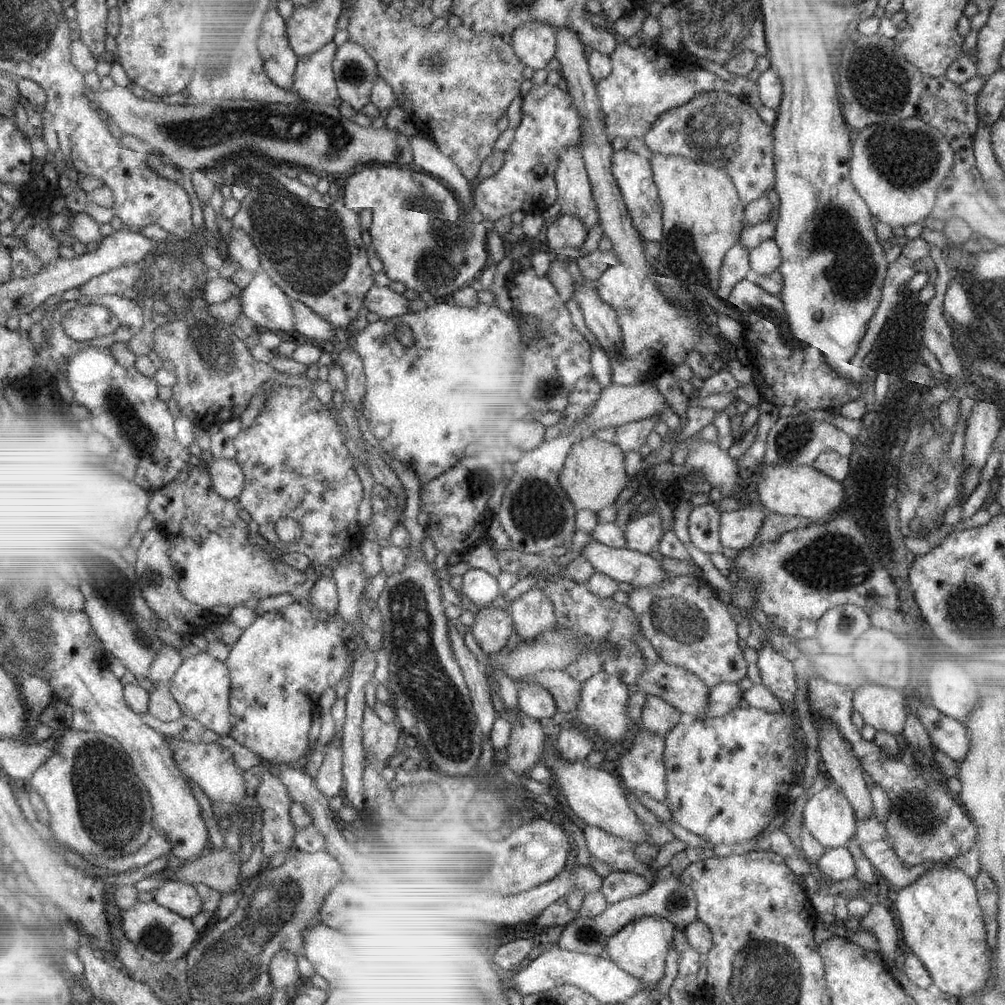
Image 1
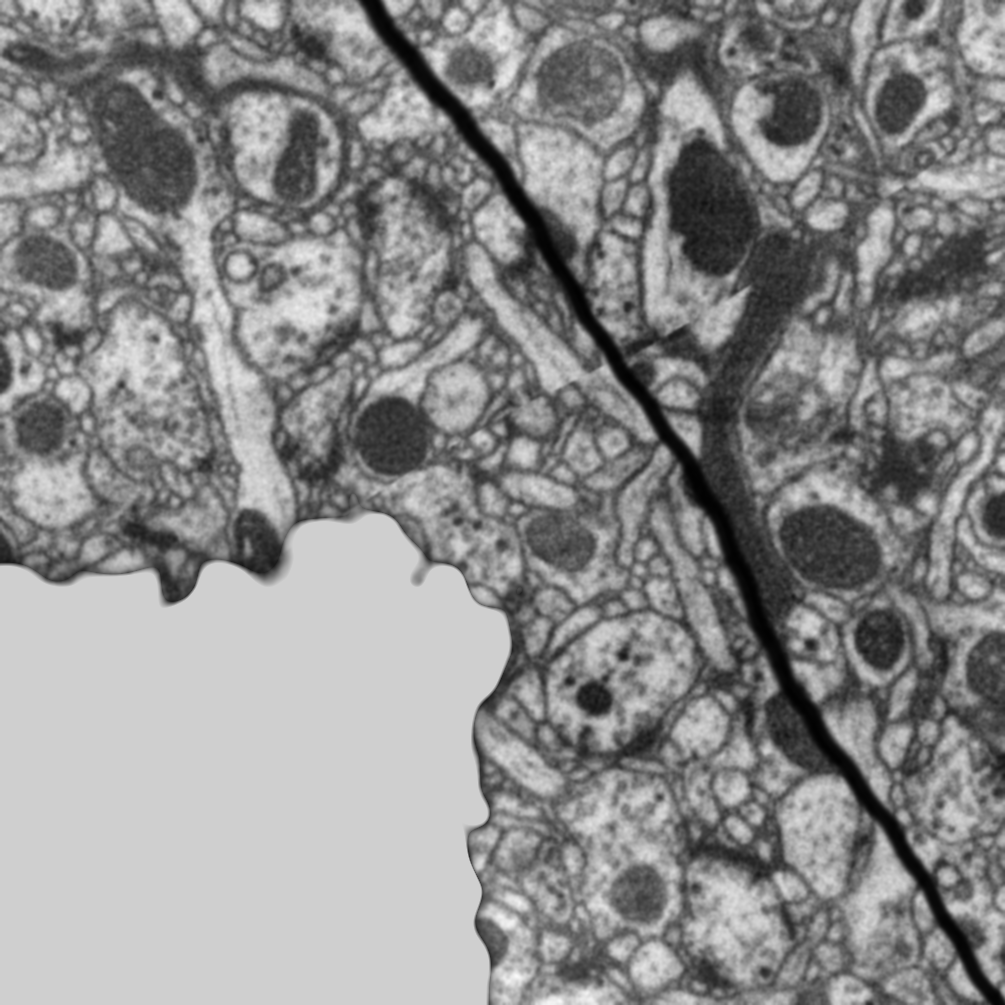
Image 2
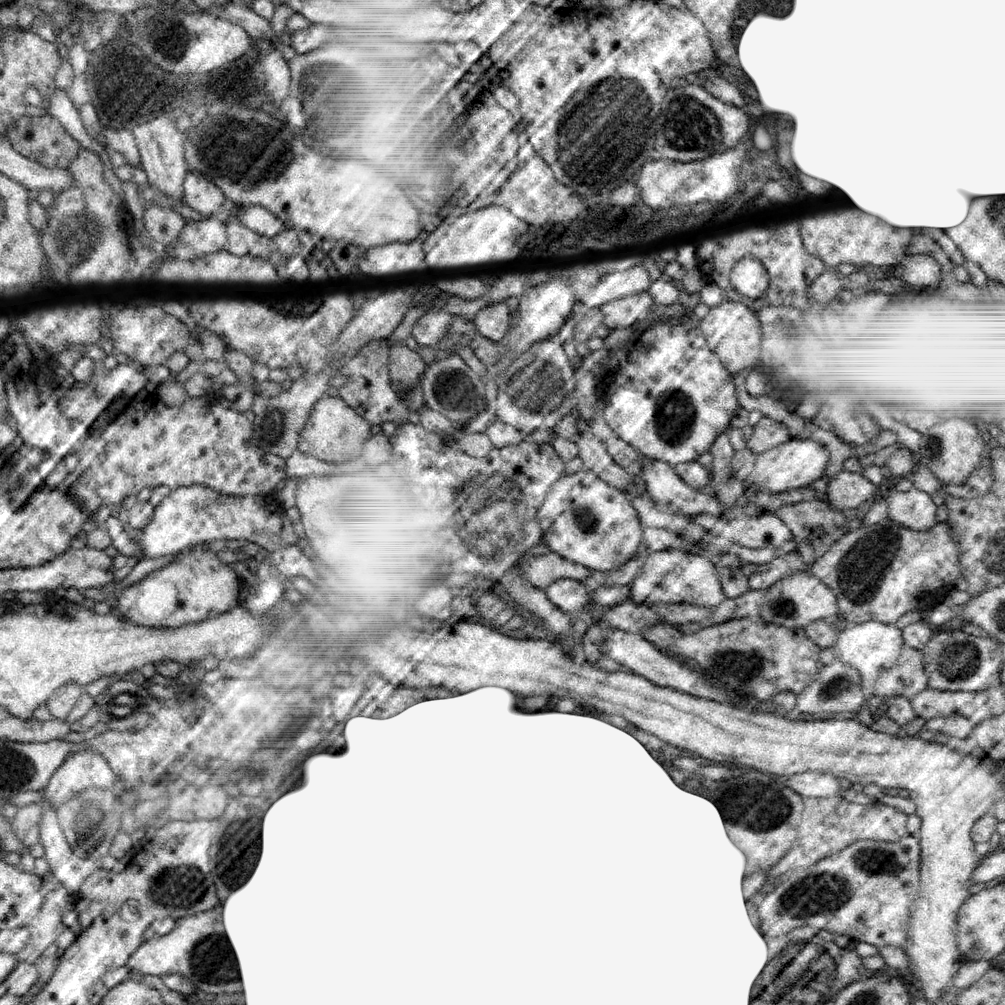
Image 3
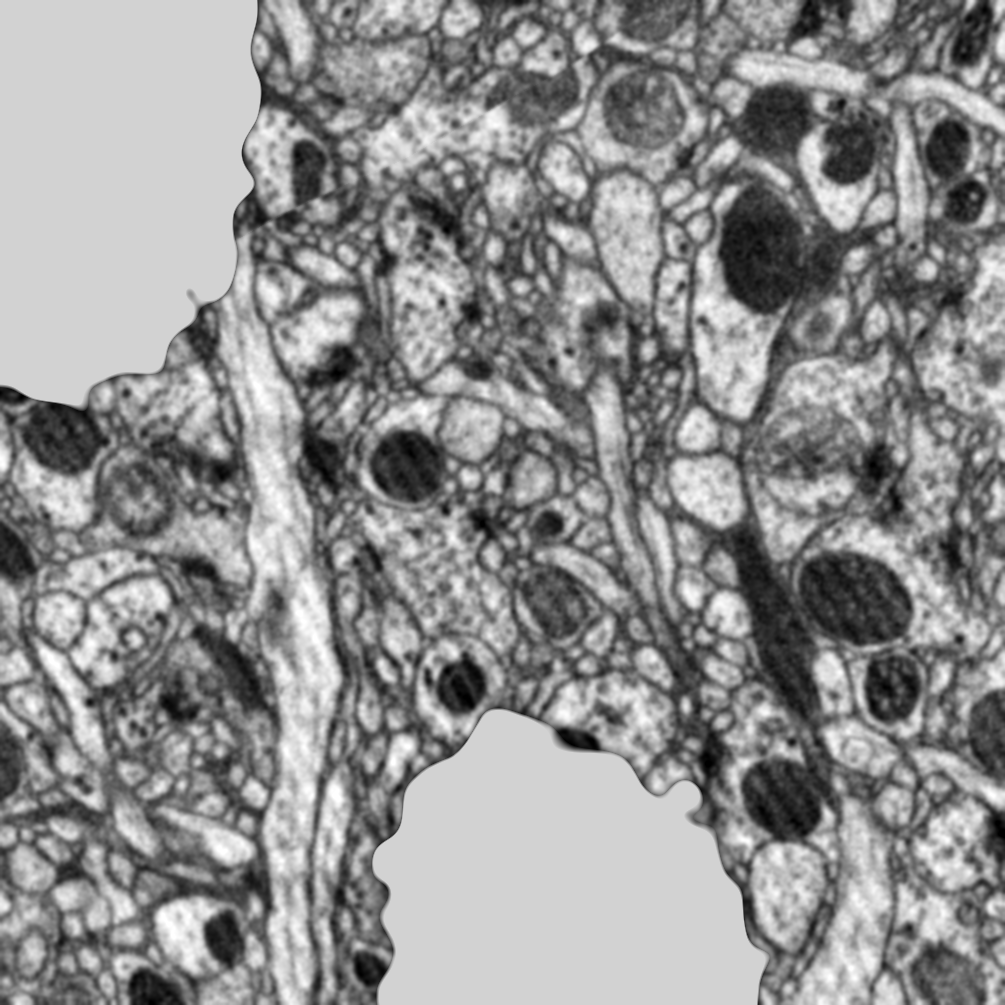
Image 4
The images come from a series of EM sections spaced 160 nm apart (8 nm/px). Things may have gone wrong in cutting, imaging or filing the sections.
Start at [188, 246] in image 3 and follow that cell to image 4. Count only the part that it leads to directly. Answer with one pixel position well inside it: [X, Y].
[677, 246]

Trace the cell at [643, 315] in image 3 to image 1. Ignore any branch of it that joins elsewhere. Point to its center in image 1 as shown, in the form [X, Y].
[777, 675]

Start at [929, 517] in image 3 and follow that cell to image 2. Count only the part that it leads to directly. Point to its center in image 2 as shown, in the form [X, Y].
[555, 945]

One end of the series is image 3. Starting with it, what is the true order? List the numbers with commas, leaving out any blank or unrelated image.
3, 4, 2, 1

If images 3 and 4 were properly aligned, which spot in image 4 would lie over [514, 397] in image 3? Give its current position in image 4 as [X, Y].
[548, 587]

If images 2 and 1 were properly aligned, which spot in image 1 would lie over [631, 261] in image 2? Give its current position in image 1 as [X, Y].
[766, 306]

